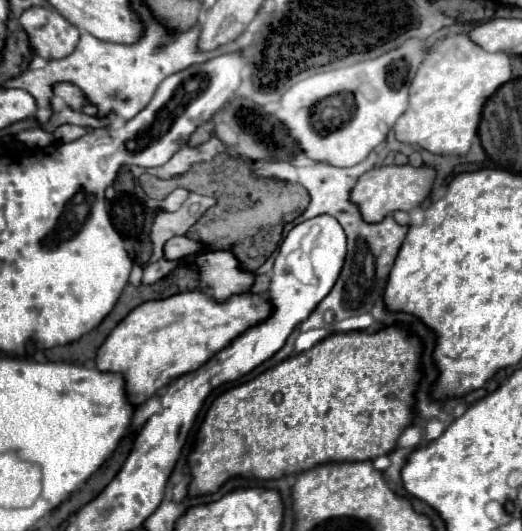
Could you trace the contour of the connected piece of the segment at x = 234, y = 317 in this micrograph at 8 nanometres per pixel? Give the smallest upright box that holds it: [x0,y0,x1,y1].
[96,291,270,405]

